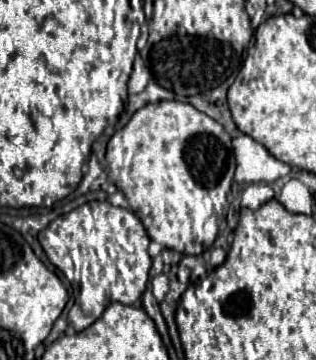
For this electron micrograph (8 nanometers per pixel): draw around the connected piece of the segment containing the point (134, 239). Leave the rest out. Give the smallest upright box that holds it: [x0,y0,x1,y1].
[38,201,152,332]

